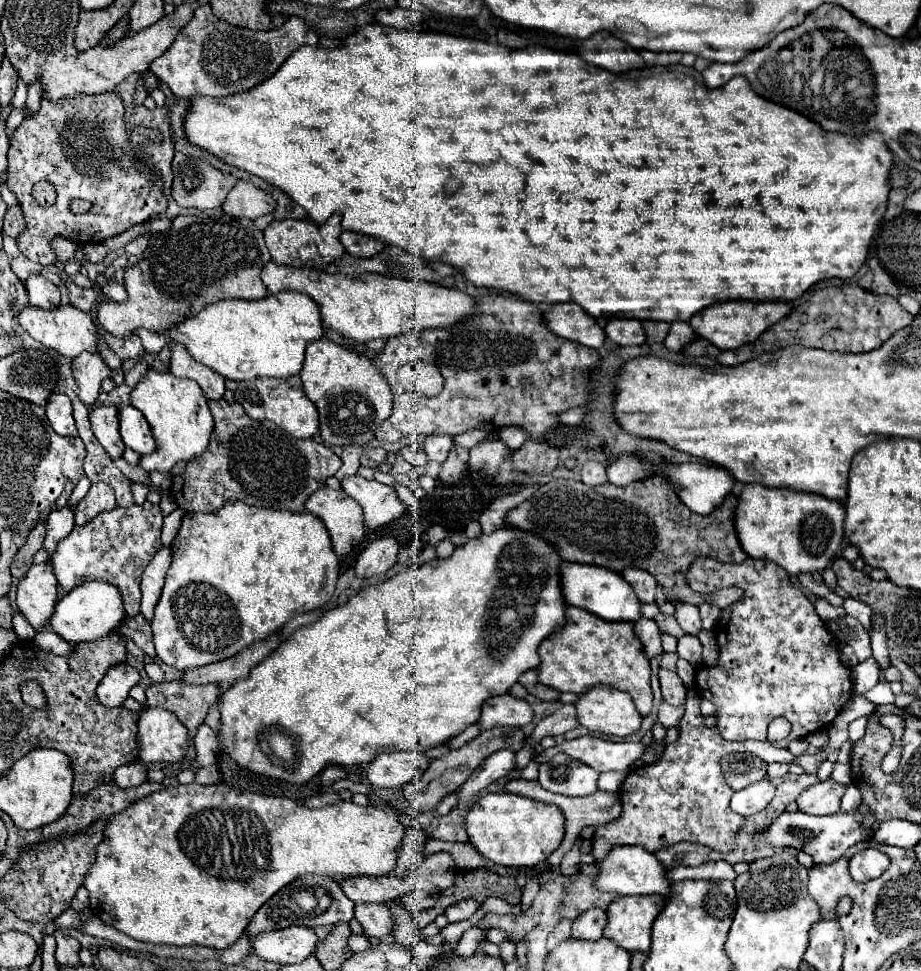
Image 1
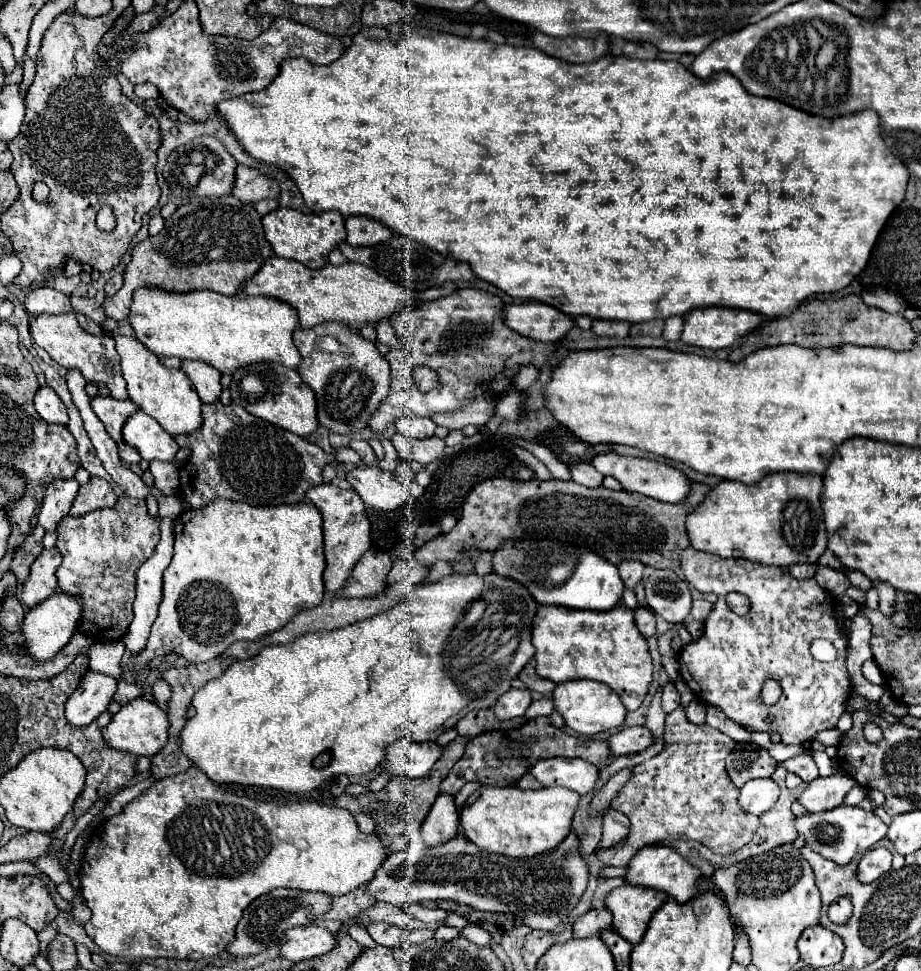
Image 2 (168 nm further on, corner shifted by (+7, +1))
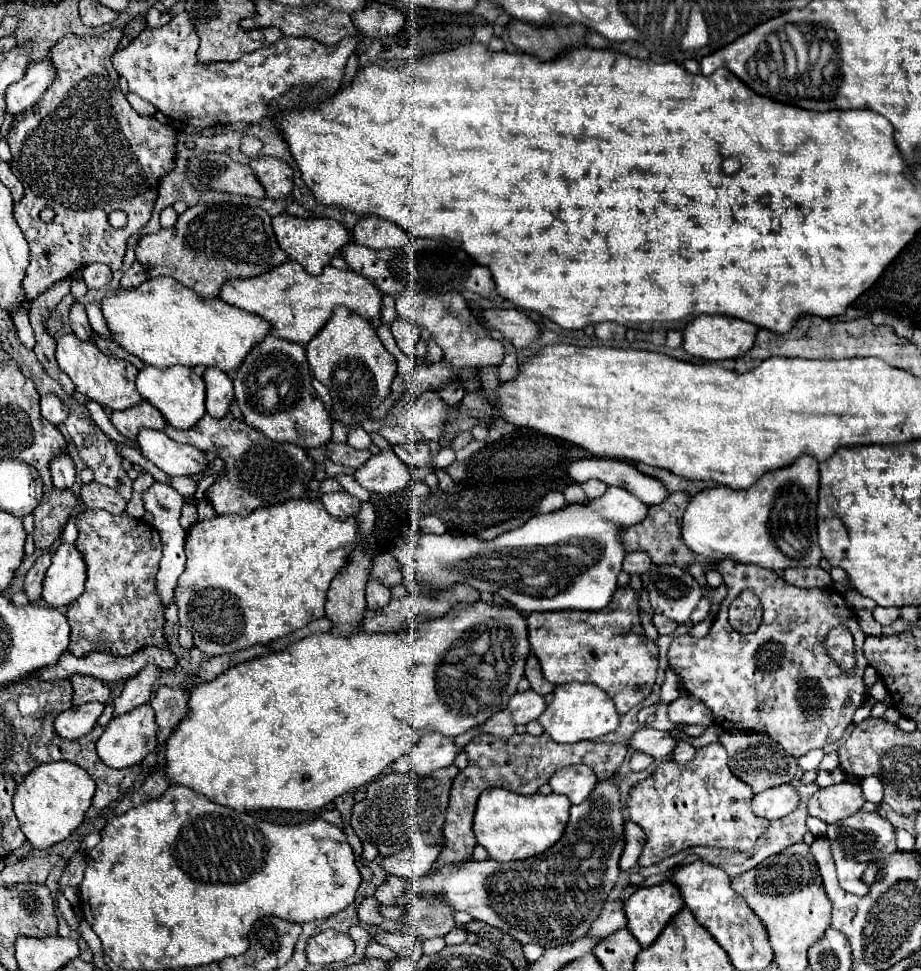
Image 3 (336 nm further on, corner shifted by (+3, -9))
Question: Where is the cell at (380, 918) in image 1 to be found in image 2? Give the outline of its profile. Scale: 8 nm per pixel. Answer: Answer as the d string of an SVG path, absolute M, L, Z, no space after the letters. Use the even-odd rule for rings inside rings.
M376 922L376 924L370 924L368 926L368 934L372 936L372 940L380 946L388 946L388 948L396 948L396 946L402 946L408 938L406 930L400 928L400 926L394 926L394 924L386 924L386 922Z

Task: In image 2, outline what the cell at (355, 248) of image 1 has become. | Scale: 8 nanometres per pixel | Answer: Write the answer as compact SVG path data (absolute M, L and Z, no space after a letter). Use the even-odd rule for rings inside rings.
M348 216L346 218L346 240L350 246L372 246L390 240L392 230L382 222L368 216Z

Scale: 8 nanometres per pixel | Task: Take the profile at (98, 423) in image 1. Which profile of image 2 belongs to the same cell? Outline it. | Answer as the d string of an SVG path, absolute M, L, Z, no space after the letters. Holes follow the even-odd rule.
M96 396L90 400L92 410L96 412L96 416L100 418L100 422L104 424L106 432L110 434L110 438L114 442L122 442L122 426L124 422L138 412L140 408L136 408L136 404L126 398L126 400L116 400L112 396Z

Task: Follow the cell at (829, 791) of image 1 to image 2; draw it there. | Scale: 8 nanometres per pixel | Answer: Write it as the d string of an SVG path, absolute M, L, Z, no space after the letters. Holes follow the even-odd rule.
M836 772L832 776L818 776L808 784L808 788L800 794L798 802L808 812L826 812L836 806L840 806L846 798L846 794L856 786L852 778L848 778L844 772Z

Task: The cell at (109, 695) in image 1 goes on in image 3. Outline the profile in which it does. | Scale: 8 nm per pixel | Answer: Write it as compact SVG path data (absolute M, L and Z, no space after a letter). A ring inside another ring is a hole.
M100 702L72 706L56 718L56 732L62 738L78 740L96 726L96 720L102 716L102 712L104 712L104 704Z

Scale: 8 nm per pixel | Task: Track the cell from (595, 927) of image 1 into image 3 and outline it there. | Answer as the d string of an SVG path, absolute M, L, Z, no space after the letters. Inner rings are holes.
M616 900L616 902L610 902L602 908L600 916L592 922L592 928L586 936L600 936L600 938L606 938L610 936L612 932L616 930L622 930L626 928L626 916L624 916L624 908L622 908L622 902Z

